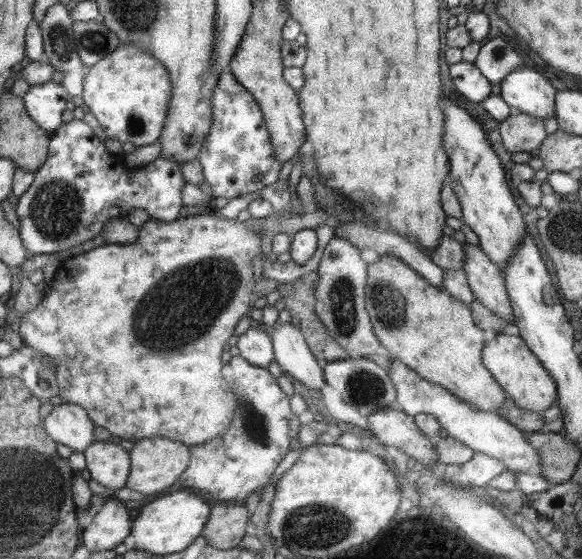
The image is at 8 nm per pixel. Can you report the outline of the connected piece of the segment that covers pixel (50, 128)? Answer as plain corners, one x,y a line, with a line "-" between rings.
50,80
40,85
29,85
22,99
30,117
45,131
51,133
62,124
60,118
70,95
62,85

